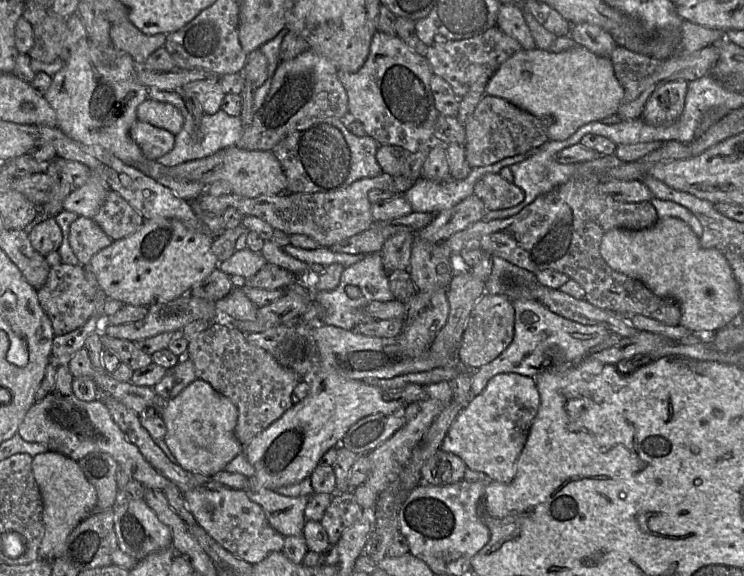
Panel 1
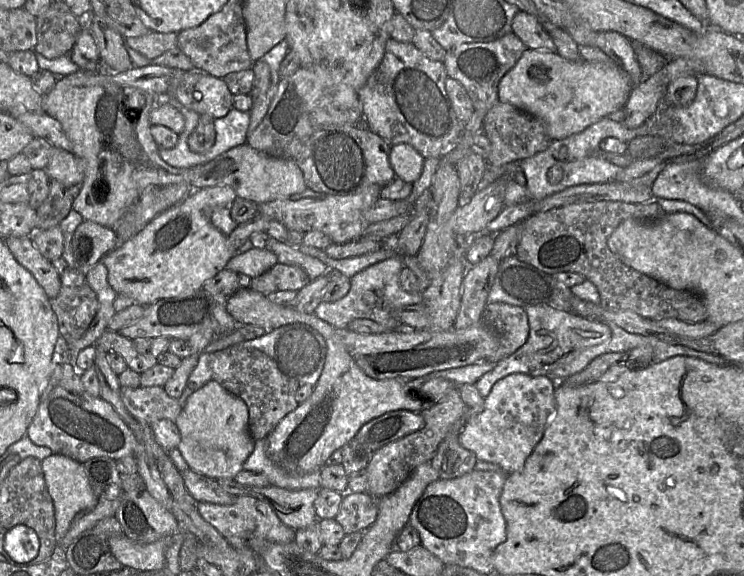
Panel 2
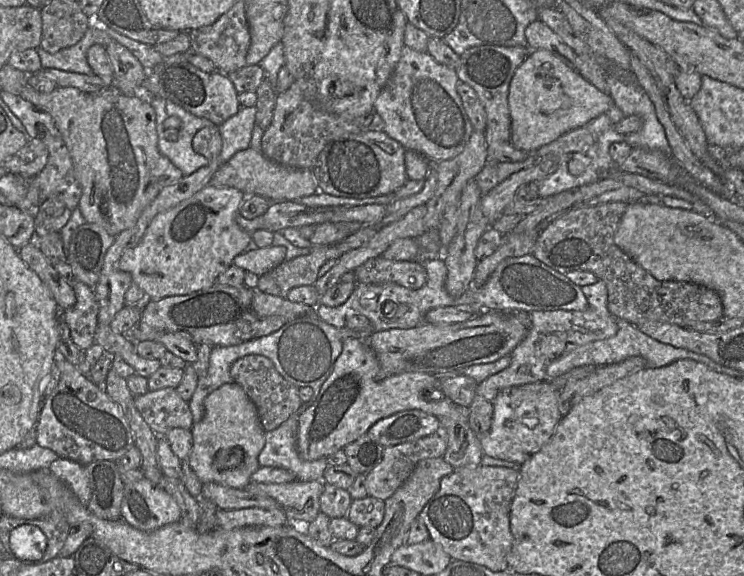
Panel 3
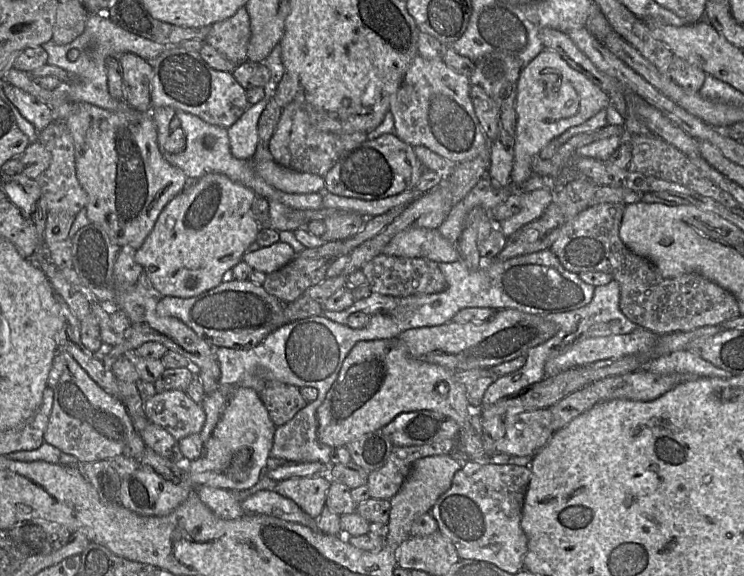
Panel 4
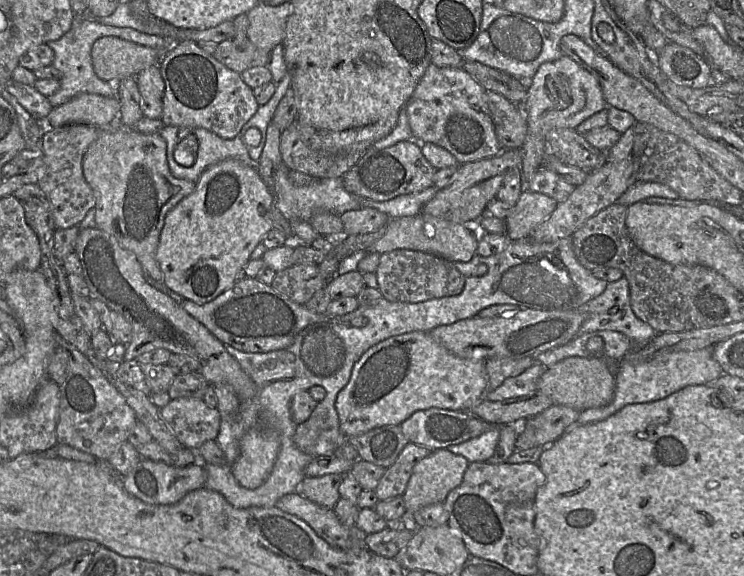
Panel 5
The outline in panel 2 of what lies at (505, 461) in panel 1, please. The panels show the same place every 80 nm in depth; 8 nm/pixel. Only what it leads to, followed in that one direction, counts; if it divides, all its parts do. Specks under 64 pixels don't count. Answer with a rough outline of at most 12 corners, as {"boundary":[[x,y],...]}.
{"boundary":[[556,381],[493,385],[459,443],[507,474],[522,469],[555,412]]}

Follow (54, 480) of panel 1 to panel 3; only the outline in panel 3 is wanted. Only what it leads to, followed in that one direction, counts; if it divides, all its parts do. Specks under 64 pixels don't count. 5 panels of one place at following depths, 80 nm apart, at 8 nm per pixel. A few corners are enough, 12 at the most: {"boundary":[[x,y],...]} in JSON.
{"boundary":[[59,457],[48,470],[84,505],[91,490],[85,466]]}

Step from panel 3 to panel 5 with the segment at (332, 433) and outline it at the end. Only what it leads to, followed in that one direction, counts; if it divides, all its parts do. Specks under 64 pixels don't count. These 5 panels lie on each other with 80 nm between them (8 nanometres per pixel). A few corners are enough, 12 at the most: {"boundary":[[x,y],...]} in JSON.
{"boundary":[[429,331],[370,347],[335,408],[347,439],[468,411],[486,360]]}

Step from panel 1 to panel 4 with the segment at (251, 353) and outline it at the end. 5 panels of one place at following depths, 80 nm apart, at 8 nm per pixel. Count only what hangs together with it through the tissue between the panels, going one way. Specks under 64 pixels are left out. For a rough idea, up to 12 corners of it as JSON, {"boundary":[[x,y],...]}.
{"boundary":[[270,370],[253,372],[253,389],[277,427],[308,402]]}

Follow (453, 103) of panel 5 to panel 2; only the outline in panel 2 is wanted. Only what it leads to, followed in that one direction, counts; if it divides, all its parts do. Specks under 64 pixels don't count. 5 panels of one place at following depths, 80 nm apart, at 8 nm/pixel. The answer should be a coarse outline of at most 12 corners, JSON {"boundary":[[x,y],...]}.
{"boundary":[[390,38],[357,91],[368,129],[442,158],[465,129],[442,62]]}

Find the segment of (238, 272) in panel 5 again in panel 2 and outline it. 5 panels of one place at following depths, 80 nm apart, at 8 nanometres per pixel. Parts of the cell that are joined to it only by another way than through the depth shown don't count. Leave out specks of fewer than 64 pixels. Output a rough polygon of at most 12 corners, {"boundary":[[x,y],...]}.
{"boundary":[[204,187],[102,262],[118,295],[148,306],[199,290],[238,254]]}

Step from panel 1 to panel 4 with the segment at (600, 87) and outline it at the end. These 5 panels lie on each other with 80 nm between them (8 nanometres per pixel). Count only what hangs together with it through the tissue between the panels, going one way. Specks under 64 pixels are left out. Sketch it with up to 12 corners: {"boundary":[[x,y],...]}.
{"boundary":[[544,49],[517,83],[512,186],[540,151],[610,105]]}

